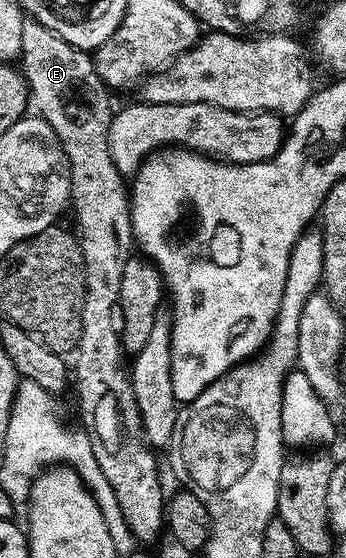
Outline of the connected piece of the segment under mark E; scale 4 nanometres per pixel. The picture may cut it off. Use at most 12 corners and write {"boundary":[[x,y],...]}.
{"boundary":[[30,18],[19,60],[71,164],[87,291],[73,390],[136,541],[165,528],[123,350],[129,188],[112,93]]}

